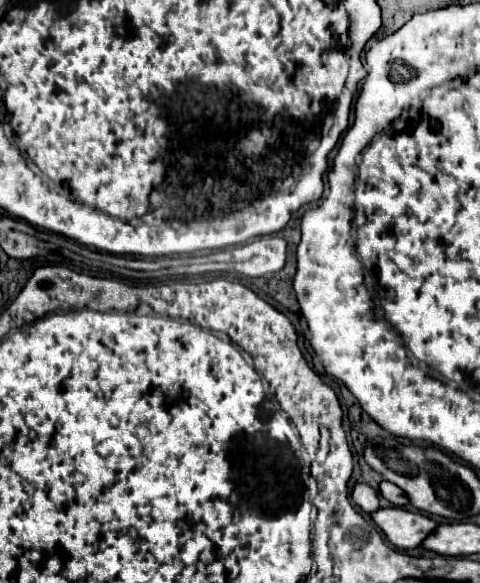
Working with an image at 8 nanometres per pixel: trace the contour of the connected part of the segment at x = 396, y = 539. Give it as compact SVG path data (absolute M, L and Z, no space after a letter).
M379 507L371 519L379 525L385 537L399 549L419 547L421 541L435 531L437 523L421 513L413 513L401 507Z

